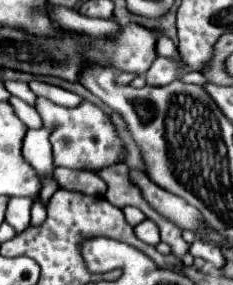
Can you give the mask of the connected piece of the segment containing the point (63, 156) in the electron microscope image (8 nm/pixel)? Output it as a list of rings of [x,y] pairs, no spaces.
[[[38,96],[34,108],[40,114],[44,128],[48,124],[56,124],[58,126],[50,136],[54,166],[98,172],[100,168],[106,168],[106,166],[112,166],[112,164],[120,164],[120,162],[126,160],[124,142],[118,136],[112,120],[98,106],[94,106],[92,102],[84,100],[76,108],[64,108],[64,106],[58,106],[58,104],[50,102],[48,98],[40,98]]]

